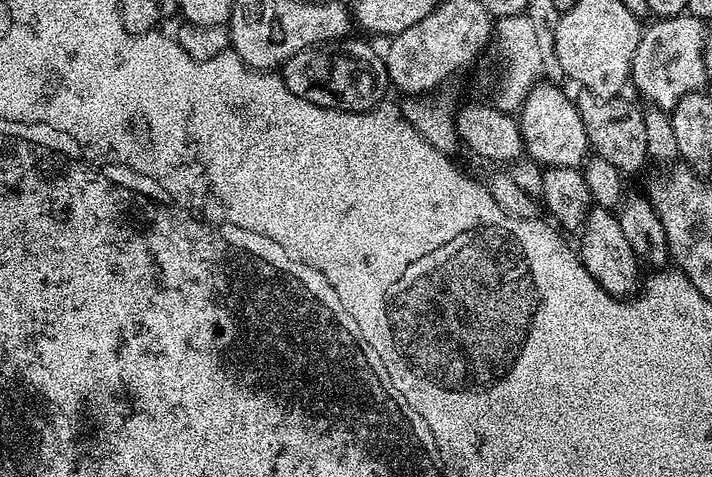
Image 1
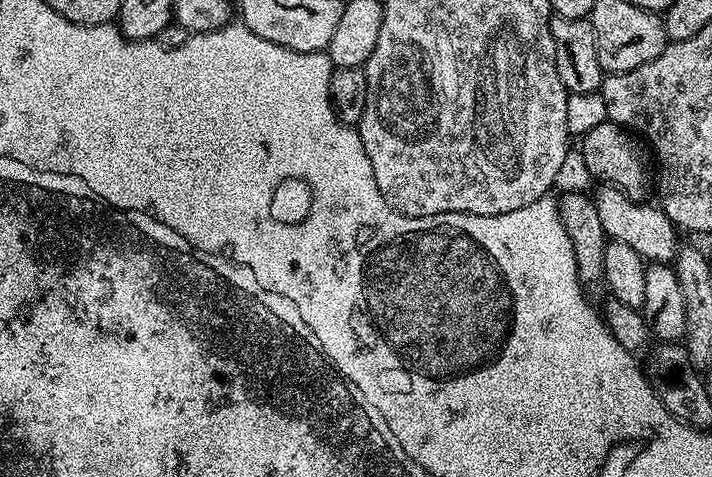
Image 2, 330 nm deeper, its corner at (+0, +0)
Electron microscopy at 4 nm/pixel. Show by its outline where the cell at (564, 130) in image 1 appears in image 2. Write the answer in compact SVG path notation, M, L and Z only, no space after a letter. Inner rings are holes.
M600 186L594 192L598 206L598 218L602 221L602 230L609 241L617 240L636 250L646 262L667 264L675 261L678 251L676 235L678 229L666 218L664 211L655 203L631 200L620 188Z

